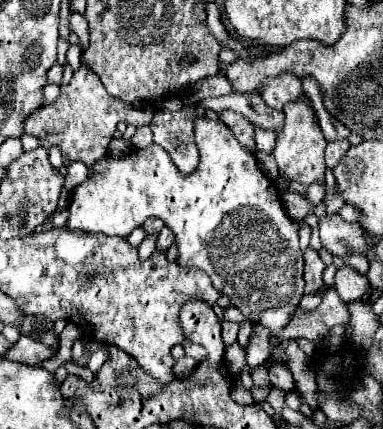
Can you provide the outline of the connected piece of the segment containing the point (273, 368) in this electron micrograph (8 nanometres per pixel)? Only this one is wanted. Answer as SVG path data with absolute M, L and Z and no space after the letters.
M271 364L269 366L269 380L275 388L281 388L285 392L295 388L295 382L293 382L293 376L291 376L289 368L283 366L283 364Z

